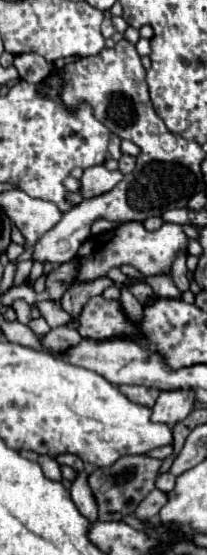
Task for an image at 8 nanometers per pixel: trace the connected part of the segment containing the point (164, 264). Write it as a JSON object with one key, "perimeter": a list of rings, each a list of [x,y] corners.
{"perimeter":[[[138,221],[120,223],[118,227],[114,227],[114,229],[106,231],[106,233],[88,237],[88,241],[84,241],[80,245],[80,249],[76,253],[78,255],[76,257],[76,261],[78,261],[78,275],[76,275],[74,283],[90,283],[90,281],[96,281],[100,277],[106,277],[110,269],[122,267],[122,265],[132,265],[144,277],[170,273],[172,263],[174,263],[174,259],[176,259],[176,255],[180,251],[188,253],[188,237],[186,237],[182,225],[164,223],[158,231],[148,231]]]}

